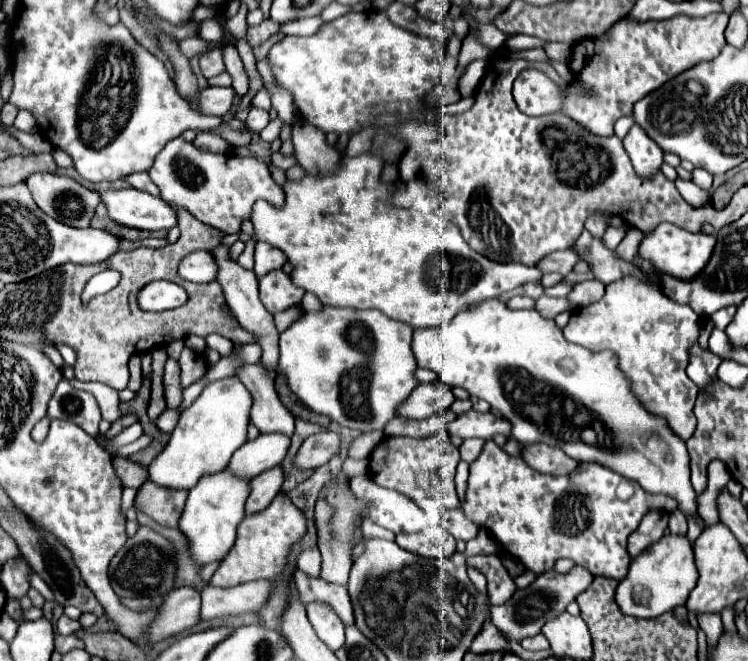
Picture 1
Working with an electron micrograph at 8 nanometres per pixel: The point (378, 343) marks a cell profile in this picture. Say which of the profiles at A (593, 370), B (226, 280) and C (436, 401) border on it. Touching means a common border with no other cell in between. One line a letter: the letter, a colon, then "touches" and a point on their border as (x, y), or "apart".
A: touches (411, 342)
B: touches (278, 350)
C: touches (405, 400)

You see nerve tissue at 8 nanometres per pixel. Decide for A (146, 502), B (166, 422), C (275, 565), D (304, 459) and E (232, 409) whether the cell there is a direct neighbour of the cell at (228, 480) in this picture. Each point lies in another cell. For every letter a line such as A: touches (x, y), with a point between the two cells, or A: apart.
A: touches (182, 509)
B: apart
C: touches (235, 536)
D: apart
E: touches (203, 476)

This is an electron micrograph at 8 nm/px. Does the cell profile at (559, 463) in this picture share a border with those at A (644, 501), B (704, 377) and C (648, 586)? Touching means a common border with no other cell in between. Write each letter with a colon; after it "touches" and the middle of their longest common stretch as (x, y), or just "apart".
A: touches (548, 473)
B: apart
C: apart

